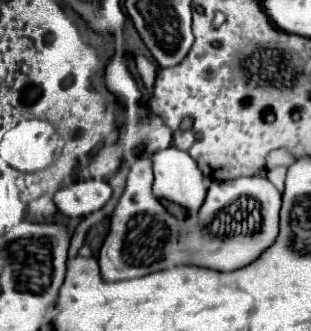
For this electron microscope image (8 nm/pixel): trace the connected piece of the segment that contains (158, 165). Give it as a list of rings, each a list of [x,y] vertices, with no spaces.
[[[168,147],[150,155],[154,171],[154,195],[180,203],[188,211],[196,211],[212,179],[204,177],[196,161],[176,147]]]

